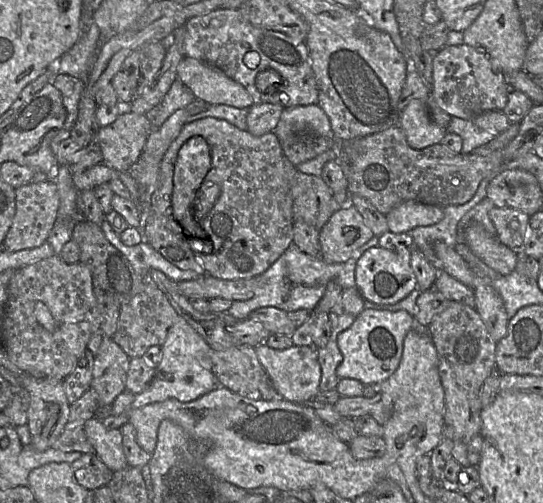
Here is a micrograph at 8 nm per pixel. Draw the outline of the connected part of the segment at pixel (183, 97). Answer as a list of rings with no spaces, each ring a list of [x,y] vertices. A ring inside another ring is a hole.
[[[178,78],[175,79],[161,102],[146,113],[153,128],[159,128],[175,111],[185,109],[196,99],[193,92]]]

